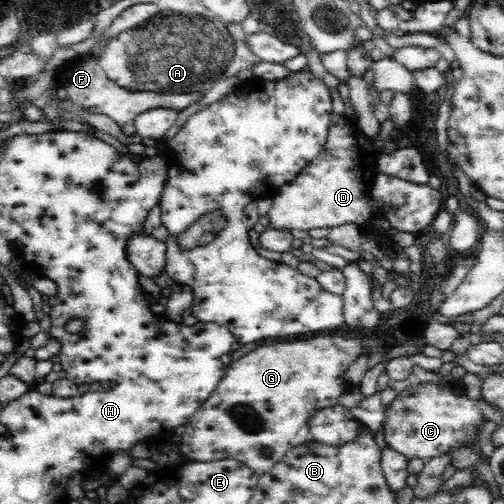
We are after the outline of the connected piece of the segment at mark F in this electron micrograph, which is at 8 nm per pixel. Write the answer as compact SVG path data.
M90 54L80 55L75 59L72 58L60 68L54 70L53 82L58 87L58 92L67 95L67 98L72 102L92 114L108 116L126 135L135 132L135 119L142 115L142 112L154 110L153 108L174 108L180 112L193 100L198 100L204 95L204 92L170 95L154 91L129 91L111 81L106 71L98 64L98 60L98 55L93 57Z

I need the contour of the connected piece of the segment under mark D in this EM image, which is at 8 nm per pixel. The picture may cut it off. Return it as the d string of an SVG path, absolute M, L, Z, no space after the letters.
M334 115L327 134L327 139L320 154L312 161L294 180L288 185L278 188L270 196L272 206L267 212L267 228L272 230L314 230L314 228L334 228L341 224L356 222L366 235L370 234L368 226L368 197L371 196L372 181L377 175L374 170L375 160L379 152L374 150L371 145L370 137L367 137L359 128L354 120L347 119L345 116Z

